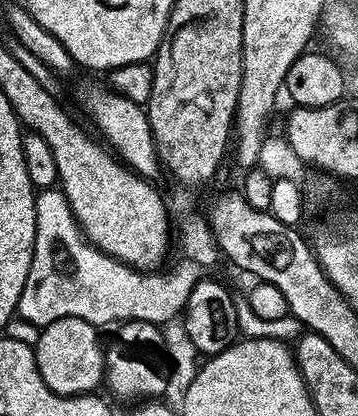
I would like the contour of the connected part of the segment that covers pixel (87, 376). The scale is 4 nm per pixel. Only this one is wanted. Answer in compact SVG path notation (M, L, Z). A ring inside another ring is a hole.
M65 317L64 319L56 319L56 323L51 325L41 326L41 330L39 342L33 347L40 379L44 379L44 383L48 383L48 387L52 387L52 391L56 391L56 395L61 397L80 397L93 394L97 390L94 388L97 385L101 386L106 376L106 353L104 345L102 349L102 341L98 338L99 330L95 325L84 319Z

